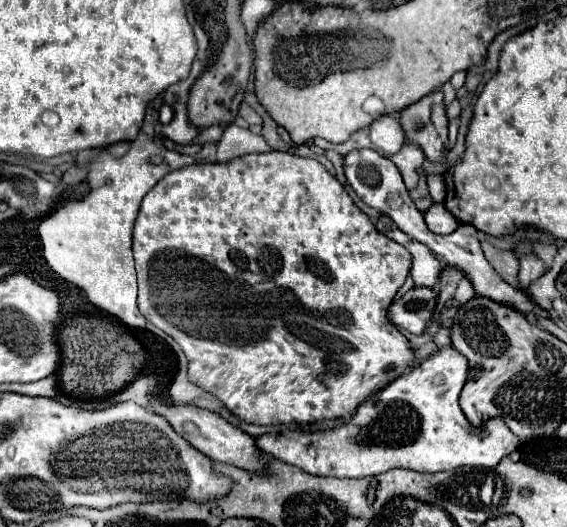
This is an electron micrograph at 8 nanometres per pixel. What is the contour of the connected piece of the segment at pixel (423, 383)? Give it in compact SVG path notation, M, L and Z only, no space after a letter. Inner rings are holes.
M441 347L441 351L427 357L421 365L413 367L411 371L397 377L393 383L389 383L385 389L381 389L377 395L367 399L359 409L359 415L371 415L365 417L365 421L349 419L353 425L357 425L361 431L279 431L279 433L267 433L257 437L257 445L267 455L273 455L275 459L281 459L285 463L291 463L295 467L301 467L307 473L313 475L331 475L331 477L367 477L367 475L379 475L395 467L413 469L413 471L449 471L463 465L469 467L487 467L493 469L497 463L513 453L519 445L519 439L511 433L511 429L505 422L496 417L490 419L481 427L471 427L467 417L463 415L459 407L459 393L465 385L469 371L469 361L465 355L455 351L453 347Z

